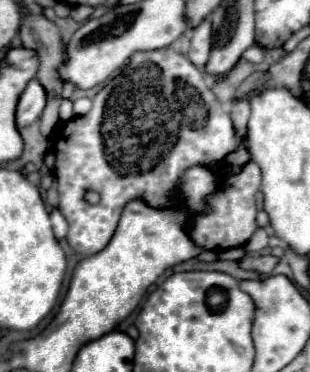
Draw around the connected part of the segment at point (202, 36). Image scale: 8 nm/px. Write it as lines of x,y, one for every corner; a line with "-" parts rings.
204,19
192,33
192,43
190,43
190,51
188,51
188,59
198,67
202,69
208,61
208,55
210,55
210,43
212,43
212,25
208,19

